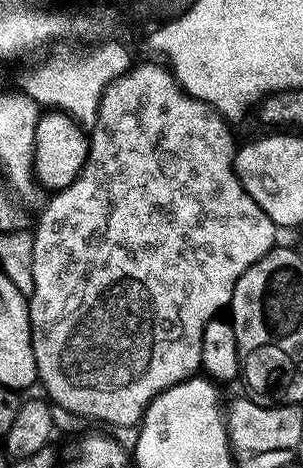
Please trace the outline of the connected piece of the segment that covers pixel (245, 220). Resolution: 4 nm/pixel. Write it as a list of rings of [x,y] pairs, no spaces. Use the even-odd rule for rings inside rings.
[[[161,61],[142,62],[131,65],[124,76],[112,80],[100,100],[98,115],[88,134],[90,151],[86,153],[86,163],[72,184],[63,190],[51,193],[50,203],[38,214],[33,227],[35,248],[32,260],[32,278],[35,291],[28,299],[30,307],[30,339],[36,356],[38,382],[50,395],[49,401],[63,406],[67,415],[79,414],[82,418],[95,418],[98,422],[107,422],[110,426],[137,427],[142,420],[146,406],[160,392],[191,377],[201,367],[200,344],[204,328],[212,319],[219,317],[229,307],[236,280],[256,260],[260,260],[268,251],[275,249],[274,221],[248,196],[240,184],[234,170],[236,141],[231,123],[222,113],[213,110],[206,102],[196,100],[183,90],[174,75]],[[70,346],[83,350],[83,354],[74,354]],[[134,353],[139,354],[138,370],[134,370]]]

